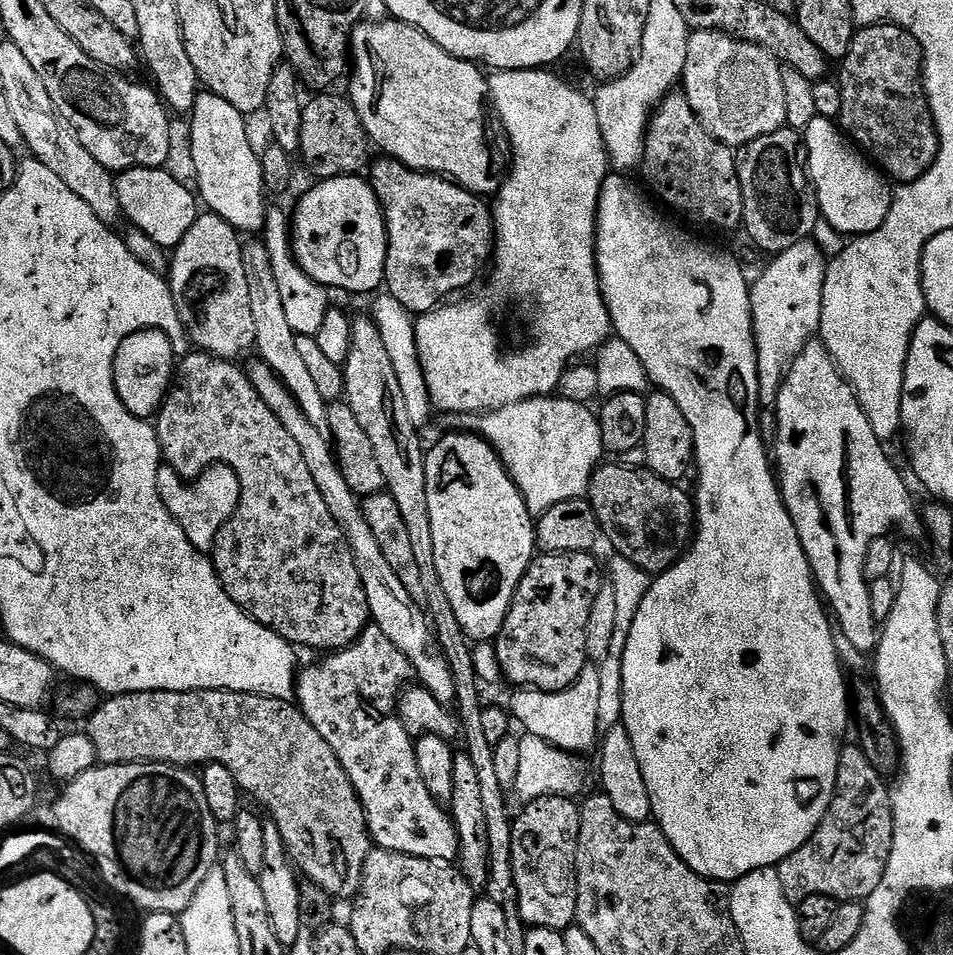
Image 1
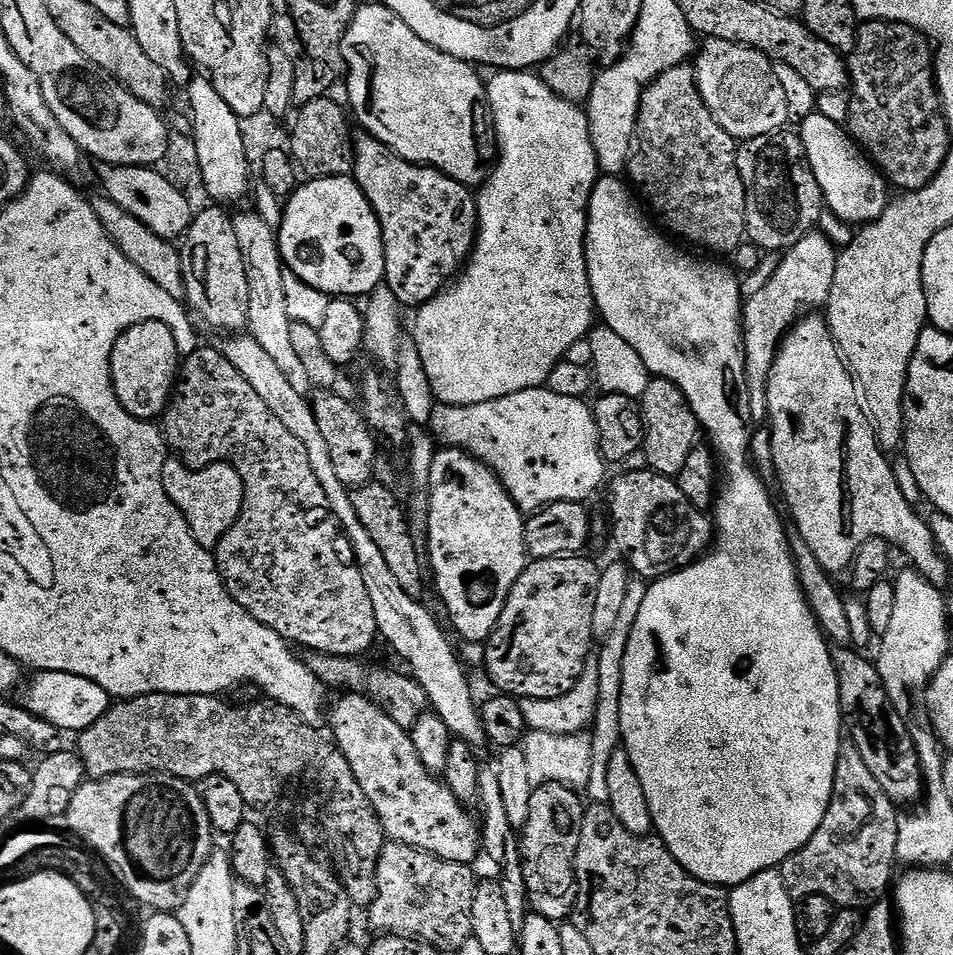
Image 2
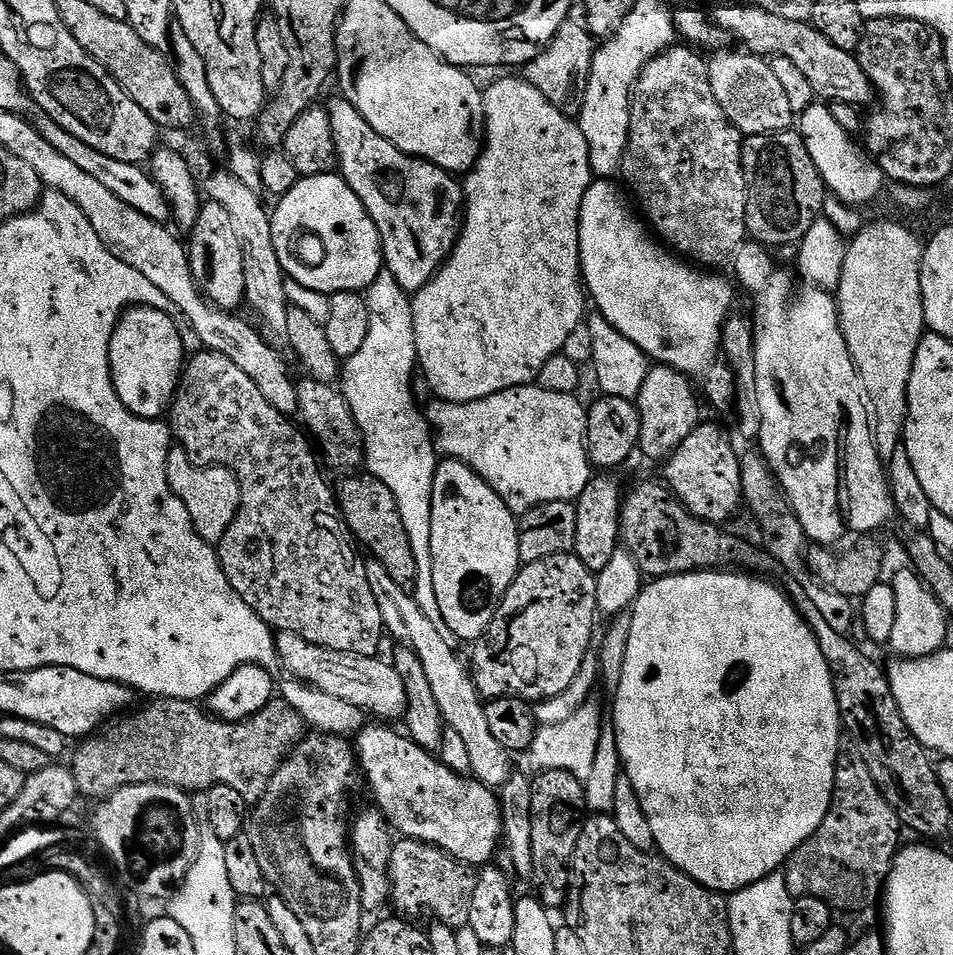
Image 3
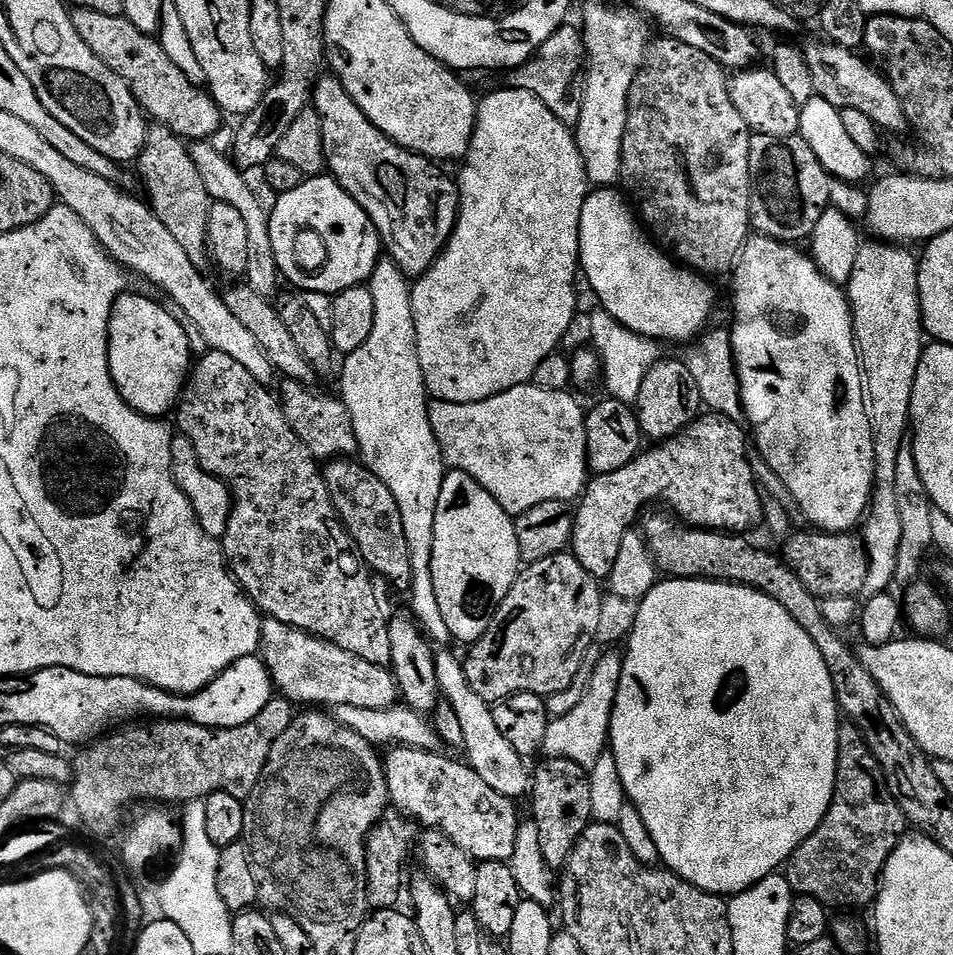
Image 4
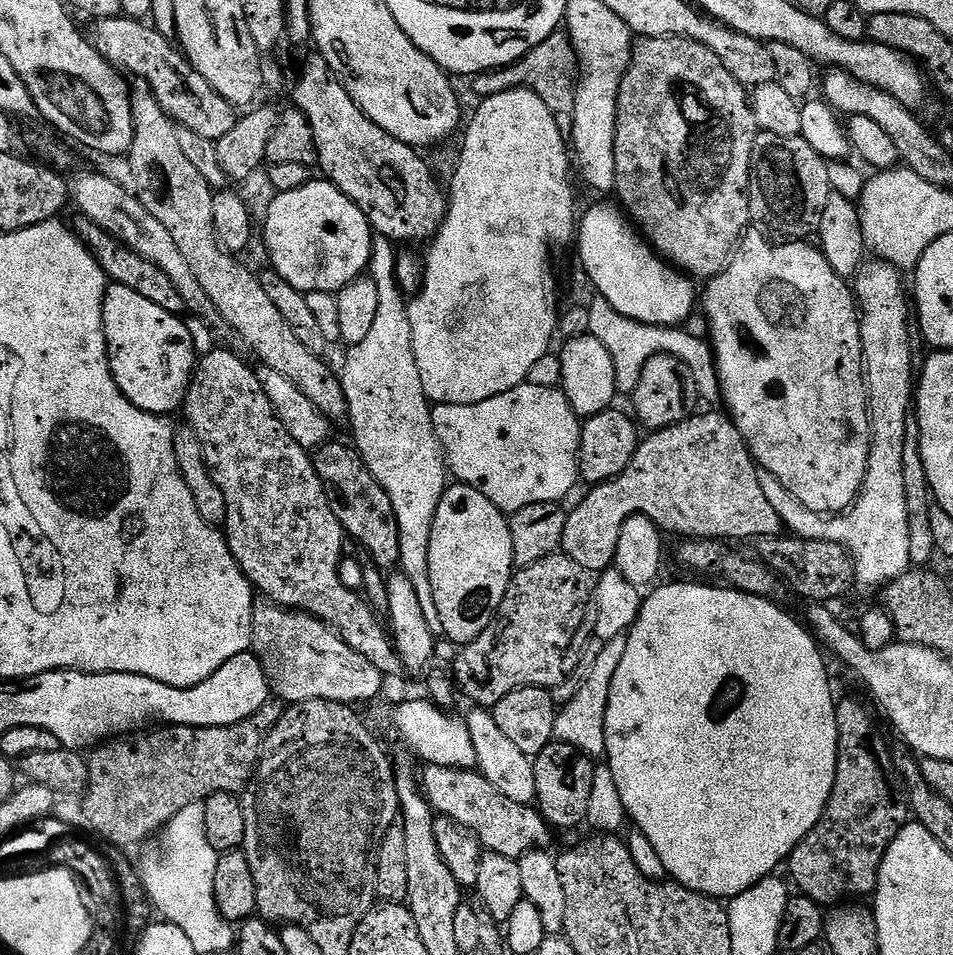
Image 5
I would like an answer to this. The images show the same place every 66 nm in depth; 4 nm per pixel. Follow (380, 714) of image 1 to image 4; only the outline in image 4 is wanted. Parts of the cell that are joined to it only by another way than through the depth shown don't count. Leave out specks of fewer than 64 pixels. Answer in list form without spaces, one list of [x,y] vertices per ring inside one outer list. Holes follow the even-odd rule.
[[[396,746],[391,749],[389,756],[383,757],[384,773],[388,783],[388,798],[391,807],[399,815],[415,822],[425,824],[428,830],[439,830],[451,838],[471,859],[511,861],[514,854],[514,842],[518,838],[518,830],[522,816],[516,813],[513,797],[498,794],[487,782],[482,782],[478,774],[463,759],[451,760],[448,756],[427,748],[405,748]]]

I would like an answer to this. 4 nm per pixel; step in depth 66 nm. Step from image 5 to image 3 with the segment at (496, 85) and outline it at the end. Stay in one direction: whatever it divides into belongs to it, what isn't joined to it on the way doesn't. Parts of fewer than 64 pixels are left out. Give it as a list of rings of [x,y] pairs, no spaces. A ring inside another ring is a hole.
[[[569,18],[558,34],[554,34],[552,41],[529,64],[523,65],[522,79],[530,82],[534,90],[540,91],[550,106],[558,106],[558,110],[567,116],[579,117],[582,102],[586,102],[586,86],[590,82],[590,70],[597,47],[597,41],[587,27],[581,21],[579,24],[575,18]]]

